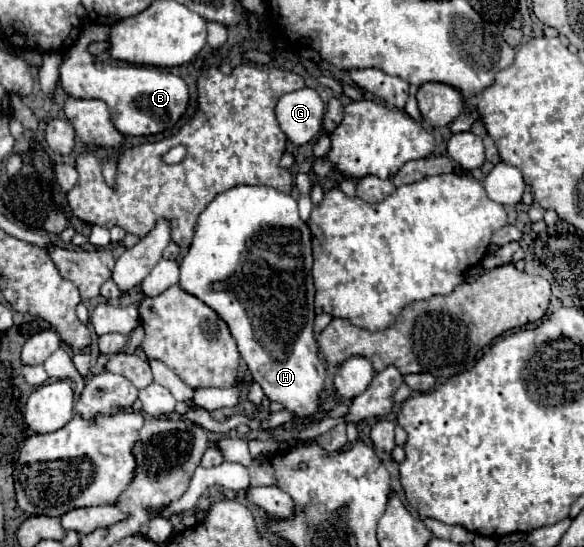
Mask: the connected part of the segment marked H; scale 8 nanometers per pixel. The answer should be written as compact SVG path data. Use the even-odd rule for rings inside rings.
M235 186L223 194L219 194L199 216L197 220L197 228L195 228L195 238L189 246L189 252L187 256L183 258L181 262L181 278L179 278L179 284L183 286L183 290L187 290L189 294L197 296L199 300L203 300L207 306L211 306L229 326L237 346L239 346L239 352L243 356L243 360L247 362L247 368L251 370L251 376L253 380L263 388L265 396L273 402L279 402L283 404L283 408L287 412L293 414L293 420L295 424L301 424L301 422L309 422L317 410L319 410L319 394L323 390L323 382L325 382L325 366L323 362L319 360L319 350L317 350L317 340L313 336L313 320L315 320L315 312L313 312L313 296L315 296L315 286L313 286L313 276L311 276L311 266L313 266L313 252L311 252L311 232L309 232L309 226L299 218L299 212L297 212L297 202L289 196L289 194L281 194L277 192L275 188L269 188L269 186ZM261 246L259 250L267 250L265 252L271 252L271 258L273 258L273 264L267 266L267 258L265 260L257 260L253 262L253 258L249 258L251 250Z

